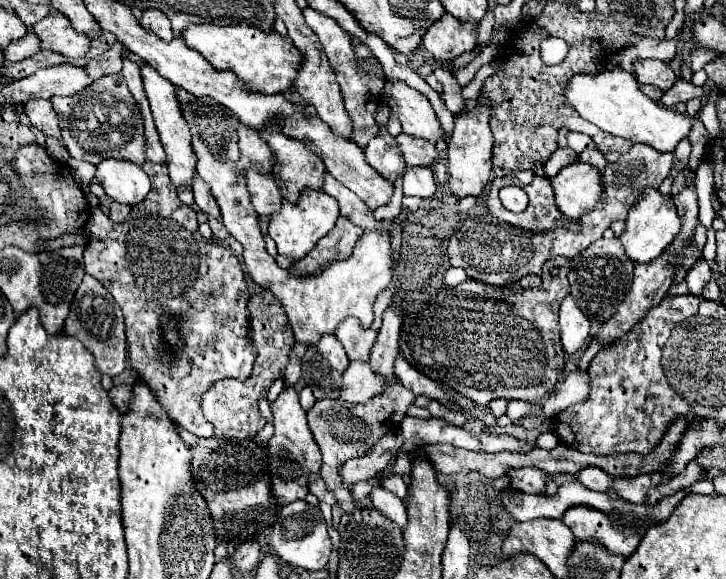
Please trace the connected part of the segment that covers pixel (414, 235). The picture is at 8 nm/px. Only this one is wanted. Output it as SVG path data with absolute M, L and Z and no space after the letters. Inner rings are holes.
M437 207L437 209L419 209L419 211L415 211L413 215L409 215L409 219L407 219L407 223L405 223L405 227L403 227L403 249L401 249L401 257L399 257L399 285L401 285L401 291L403 293L407 293L407 299L405 299L405 303L411 303L411 307L425 307L425 319L419 315L421 311L417 311L417 315L403 315L403 323L401 323L401 337L399 337L399 345L401 345L401 353L403 353L403 357L405 359L409 359L409 363L411 365L415 365L415 369L417 371L421 371L421 373L425 373L429 379L433 379L433 381L437 381L437 383L441 383L443 387L451 387L451 389L455 389L457 393L461 393L463 397L459 397L455 391L451 391L453 395L453 399L465 409L465 411L469 411L471 415L475 415L477 419L485 419L485 421L491 421L493 417L489 415L489 409L487 407L477 407L477 405L487 405L489 401L493 401L493 399L507 399L507 401L511 401L511 399L521 399L521 401L529 401L529 403L533 403L533 405L537 405L537 403L541 403L541 399L543 397L547 397L549 393L553 393L553 389L555 389L555 385L557 385L557 381L559 381L559 373L563 371L563 365L565 365L565 353L561 353L561 339L559 339L559 323L557 323L557 313L559 313L559 305L561 305L561 299L565 299L567 295L569 295L569 283L567 283L567 271L569 271L569 261L567 259L563 259L563 257L557 257L557 259L551 259L551 261L547 261L545 265L543 265L543 283L541 283L541 289L533 289L533 291L519 291L519 293L511 293L511 289L509 287L503 287L503 289L499 289L499 287L491 287L491 285L483 285L483 283L479 283L479 281L463 281L461 285L457 285L457 287L447 287L447 285L443 285L443 275L445 275L445 271L449 269L449 263L447 263L447 255L445 255L445 249L447 249L447 241L449 241L449 237L453 235L455 231L453 231L453 219L449 217L449 209L445 209L445 207ZM553 267L557 267L559 269L559 273L557 275L551 275L551 271L553 271Z

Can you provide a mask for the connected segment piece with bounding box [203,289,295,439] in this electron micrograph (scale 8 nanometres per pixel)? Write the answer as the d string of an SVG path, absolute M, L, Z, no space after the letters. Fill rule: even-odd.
M261 289L261 293L253 295L249 299L249 339L257 347L257 359L251 377L247 383L237 379L223 379L209 387L209 391L203 395L203 413L209 423L213 423L217 439L251 439L259 429L265 427L265 417L259 411L259 399L269 391L275 379L283 377L285 365L289 363L289 353L293 347L293 331L287 321L285 309L281 301L269 293L269 289Z

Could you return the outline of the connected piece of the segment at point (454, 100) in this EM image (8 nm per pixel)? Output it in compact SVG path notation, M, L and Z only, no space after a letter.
M427 59L431 65L435 65L435 77L441 81L441 85L443 85L443 101L445 101L445 105L447 105L447 109L451 111L451 115L453 117L457 117L457 113L465 113L467 109L465 109L465 101L463 101L463 97L461 97L461 87L457 85L457 81L455 81L455 77L449 73L449 71L445 71L445 69L441 69L439 67L439 63L435 61L435 59Z

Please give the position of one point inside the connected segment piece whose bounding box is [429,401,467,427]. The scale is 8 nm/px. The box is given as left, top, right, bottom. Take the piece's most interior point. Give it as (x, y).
(436, 410)

